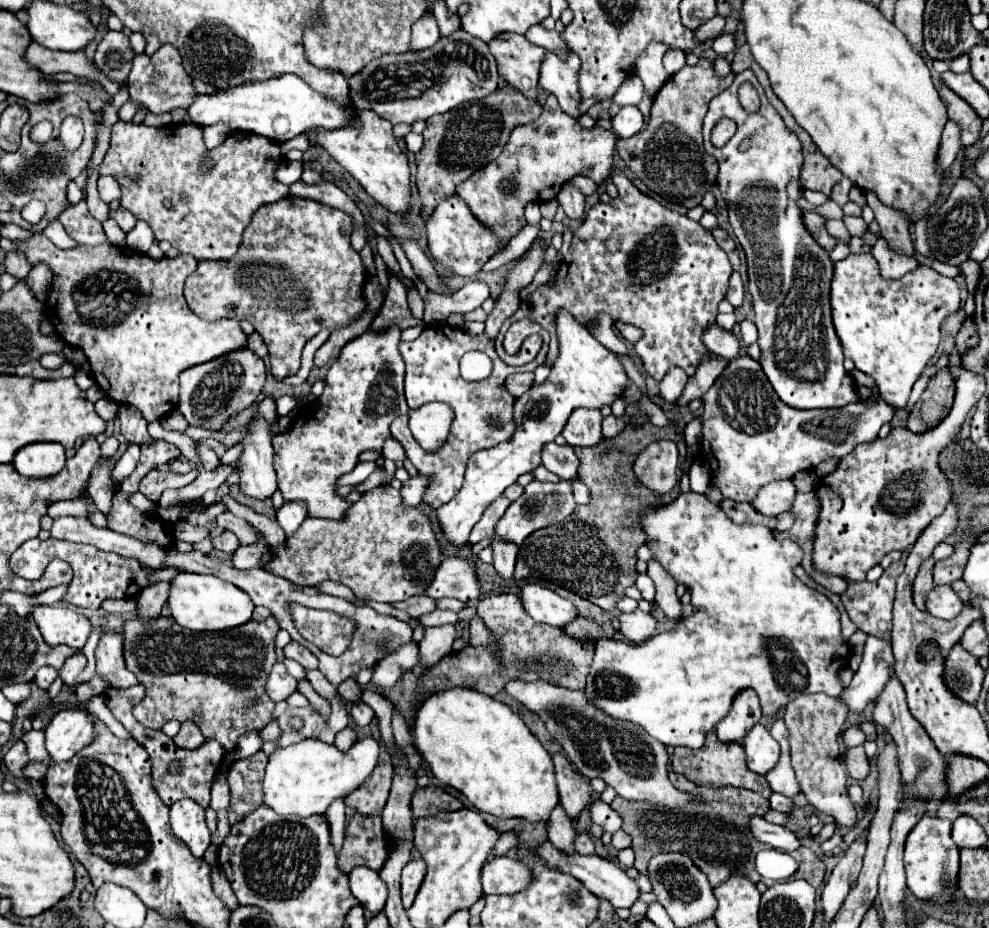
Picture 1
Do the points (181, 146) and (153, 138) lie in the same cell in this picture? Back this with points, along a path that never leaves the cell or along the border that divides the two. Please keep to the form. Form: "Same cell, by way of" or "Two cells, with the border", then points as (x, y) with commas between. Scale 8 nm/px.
Same cell, by way of (165, 146)

